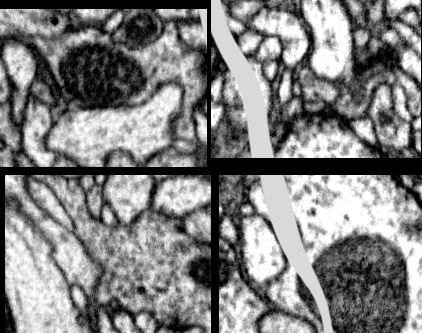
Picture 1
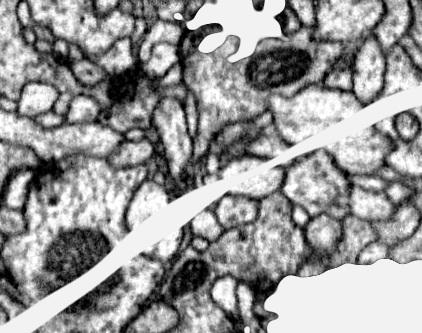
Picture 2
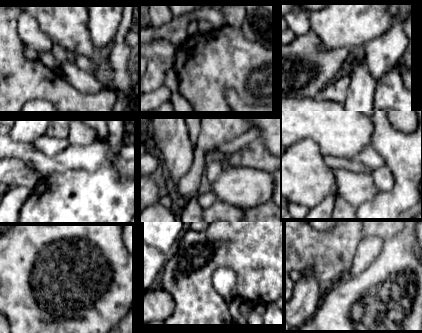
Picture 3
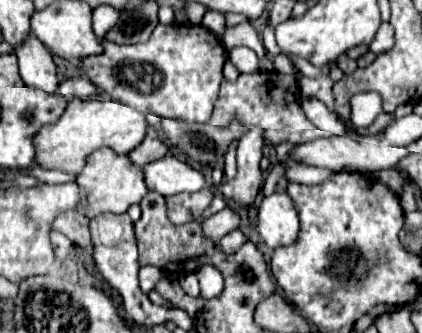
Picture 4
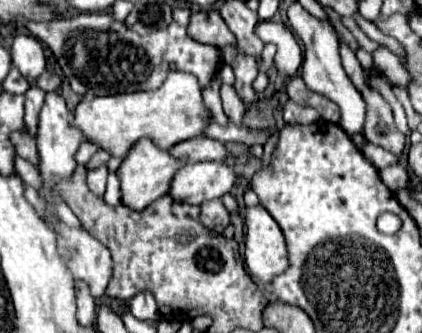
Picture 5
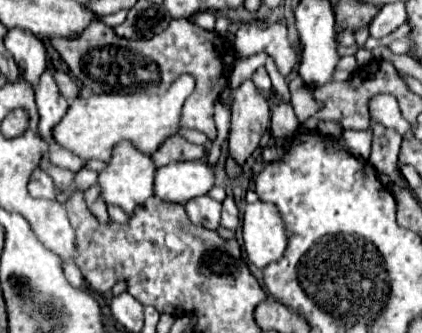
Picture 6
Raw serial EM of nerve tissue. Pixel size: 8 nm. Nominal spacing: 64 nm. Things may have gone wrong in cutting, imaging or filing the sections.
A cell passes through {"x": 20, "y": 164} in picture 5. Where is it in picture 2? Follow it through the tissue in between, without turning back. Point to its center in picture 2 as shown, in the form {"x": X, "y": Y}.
{"x": 396, "y": 192}

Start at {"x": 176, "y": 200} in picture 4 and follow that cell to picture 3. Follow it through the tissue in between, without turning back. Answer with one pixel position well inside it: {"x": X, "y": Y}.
{"x": 221, "y": 218}

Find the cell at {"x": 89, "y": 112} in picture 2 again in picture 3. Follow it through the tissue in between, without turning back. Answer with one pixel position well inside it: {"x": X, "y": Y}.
{"x": 79, "y": 135}

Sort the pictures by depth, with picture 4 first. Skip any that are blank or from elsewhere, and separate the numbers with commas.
4, 2, 3, 6, 1, 5

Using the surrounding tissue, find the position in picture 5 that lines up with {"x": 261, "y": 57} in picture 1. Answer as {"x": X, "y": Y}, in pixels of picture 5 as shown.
{"x": 253, "y": 69}

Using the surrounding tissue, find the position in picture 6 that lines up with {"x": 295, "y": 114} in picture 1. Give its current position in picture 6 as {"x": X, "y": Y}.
{"x": 289, "y": 126}

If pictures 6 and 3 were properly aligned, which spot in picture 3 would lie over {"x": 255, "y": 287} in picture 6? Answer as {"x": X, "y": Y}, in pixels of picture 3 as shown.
{"x": 169, "y": 277}

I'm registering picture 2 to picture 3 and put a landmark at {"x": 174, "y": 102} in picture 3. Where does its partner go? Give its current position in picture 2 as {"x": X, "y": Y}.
{"x": 179, "y": 89}

